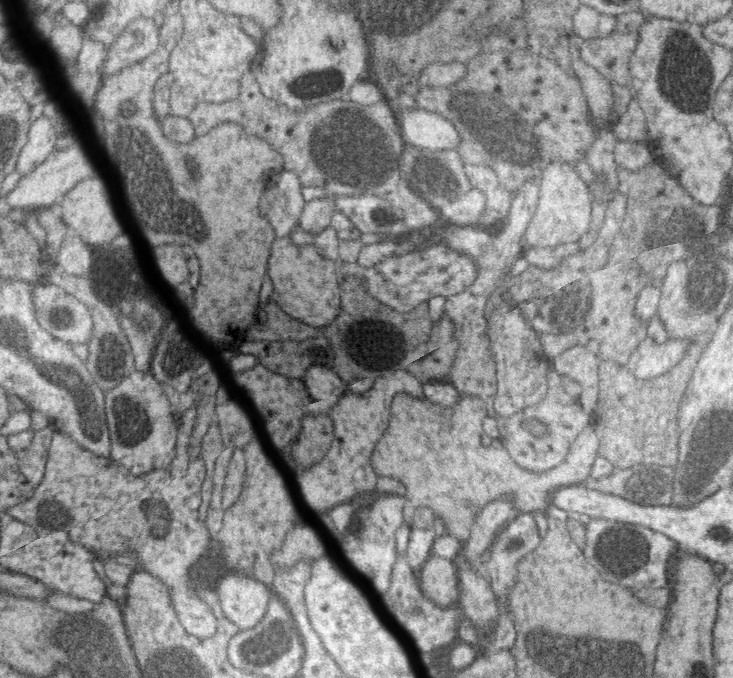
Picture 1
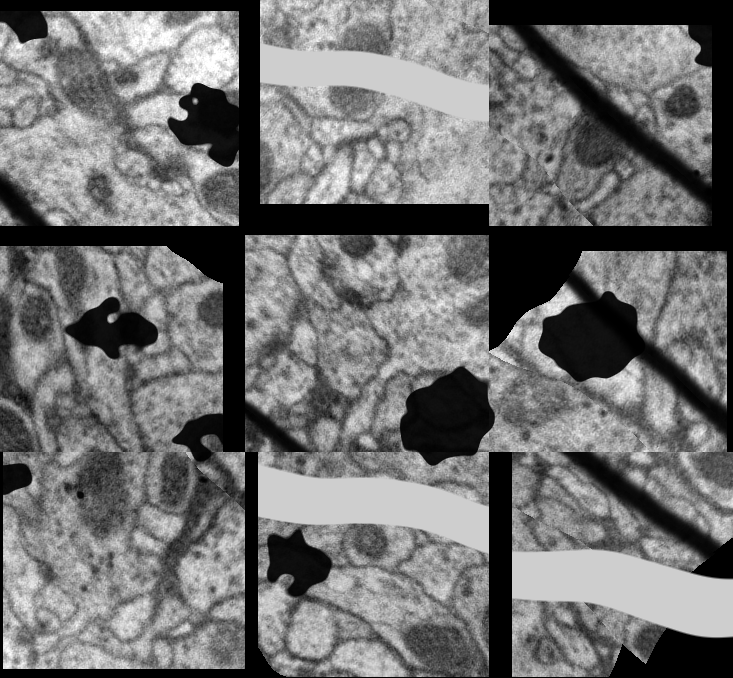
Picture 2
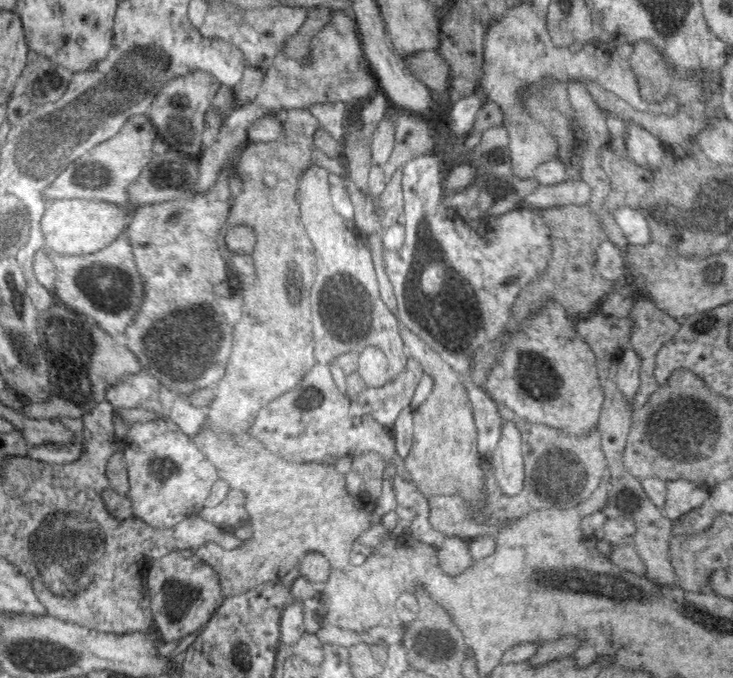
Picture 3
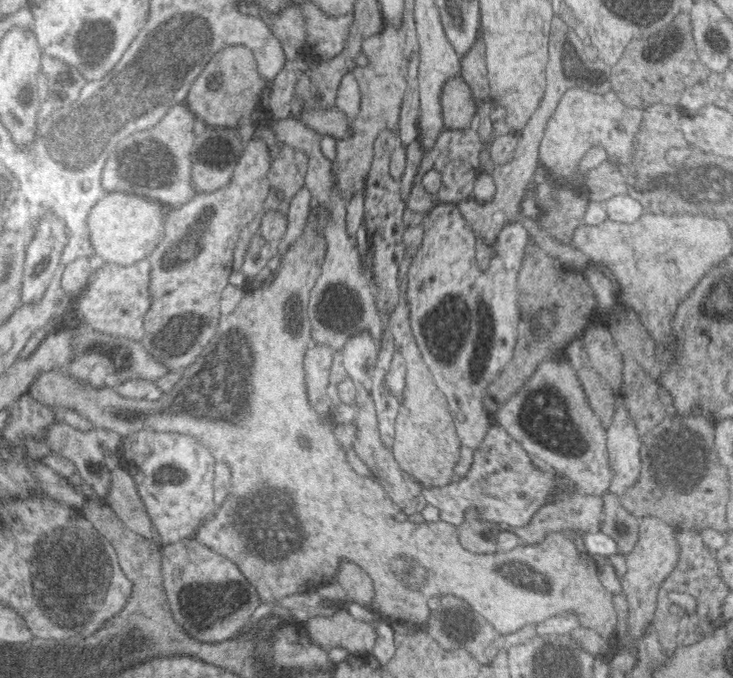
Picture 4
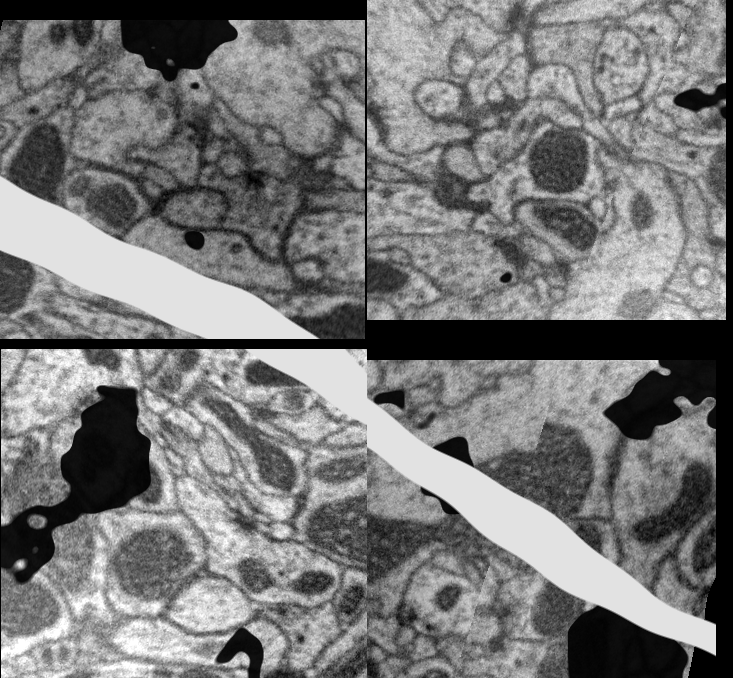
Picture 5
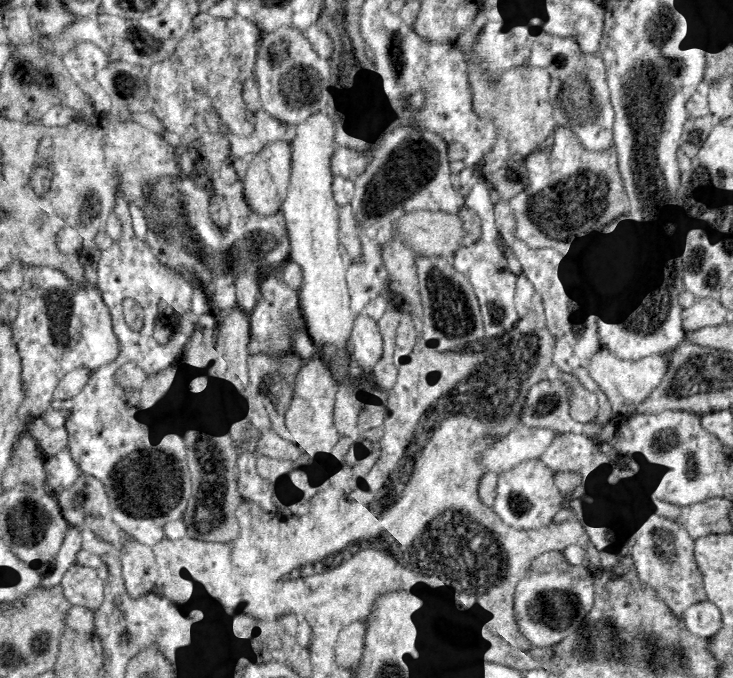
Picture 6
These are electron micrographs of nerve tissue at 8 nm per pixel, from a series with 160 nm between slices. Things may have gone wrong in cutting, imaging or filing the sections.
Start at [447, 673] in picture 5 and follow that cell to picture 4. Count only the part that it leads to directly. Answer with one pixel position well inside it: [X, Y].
[87, 450]

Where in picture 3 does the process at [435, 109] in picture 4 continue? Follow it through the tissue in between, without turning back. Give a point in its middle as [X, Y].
[413, 23]

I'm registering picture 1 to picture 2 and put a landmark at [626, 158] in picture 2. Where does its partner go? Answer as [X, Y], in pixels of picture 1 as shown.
[410, 370]

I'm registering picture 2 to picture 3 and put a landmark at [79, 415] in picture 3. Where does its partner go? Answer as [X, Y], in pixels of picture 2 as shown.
[99, 395]

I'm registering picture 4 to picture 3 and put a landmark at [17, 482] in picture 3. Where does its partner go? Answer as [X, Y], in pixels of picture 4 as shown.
[5, 491]

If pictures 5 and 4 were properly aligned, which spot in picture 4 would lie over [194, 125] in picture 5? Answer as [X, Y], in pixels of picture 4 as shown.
[536, 107]

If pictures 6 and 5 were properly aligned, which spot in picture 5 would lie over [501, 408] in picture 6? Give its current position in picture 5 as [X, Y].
[367, 540]

